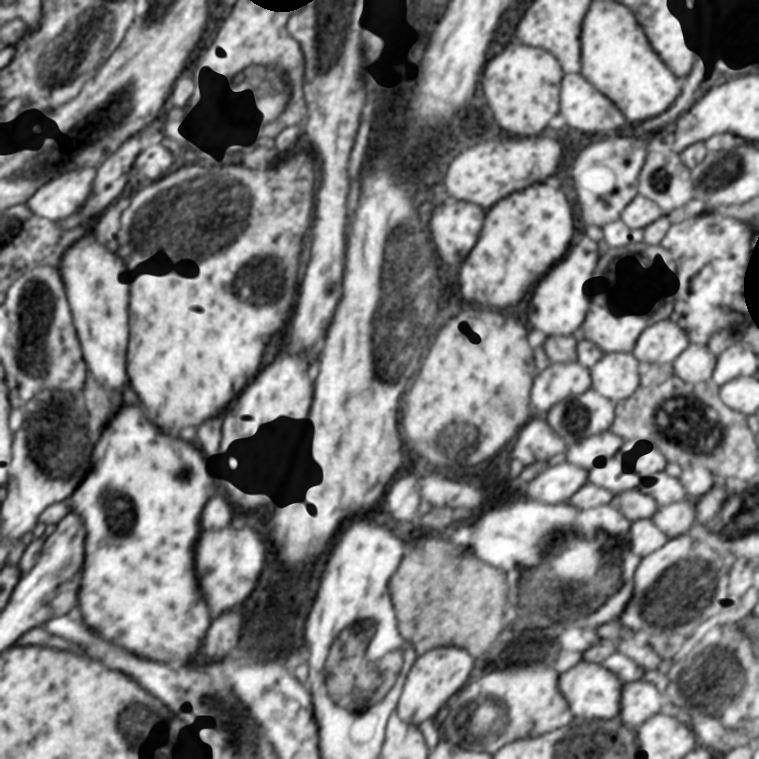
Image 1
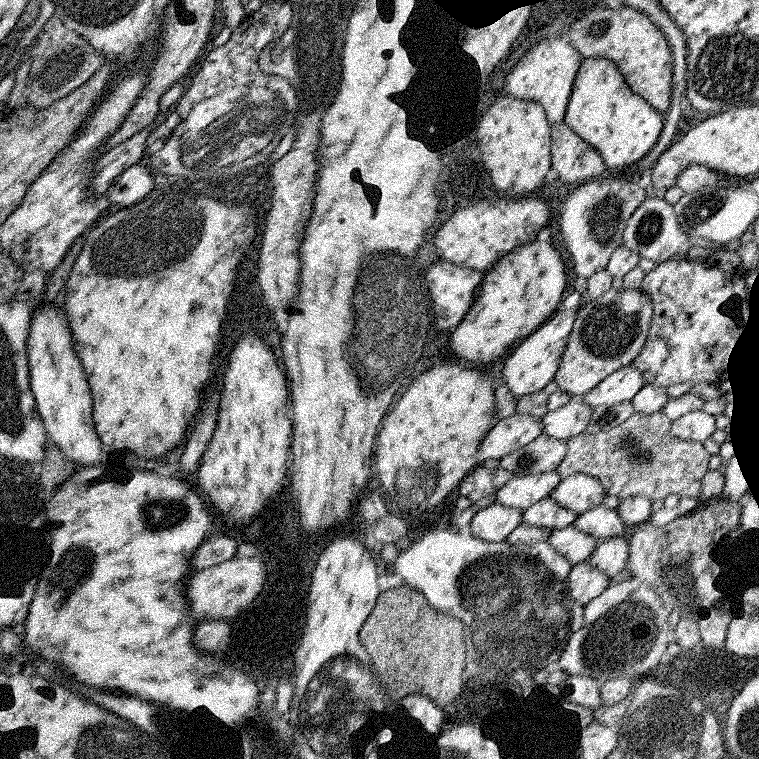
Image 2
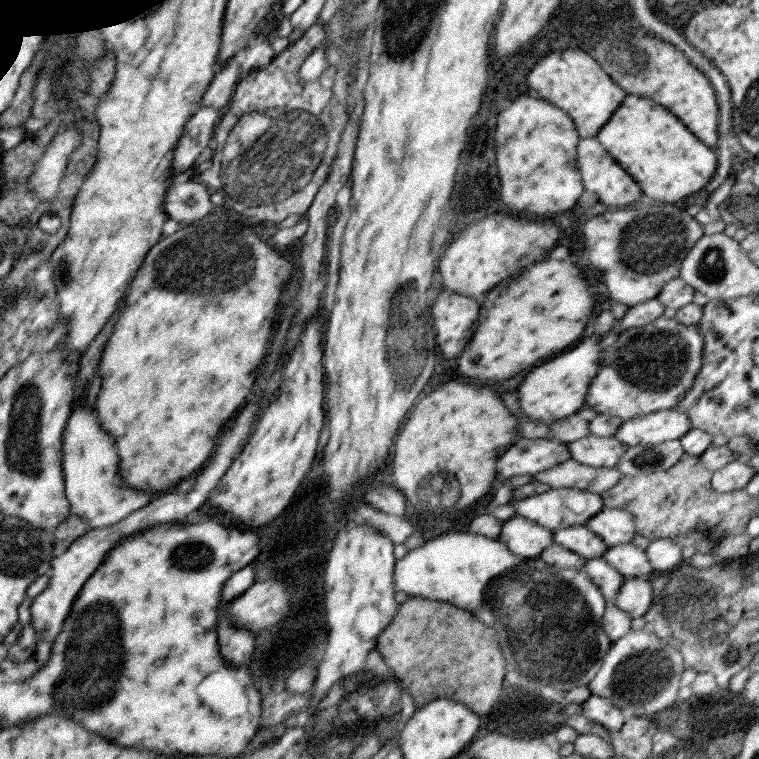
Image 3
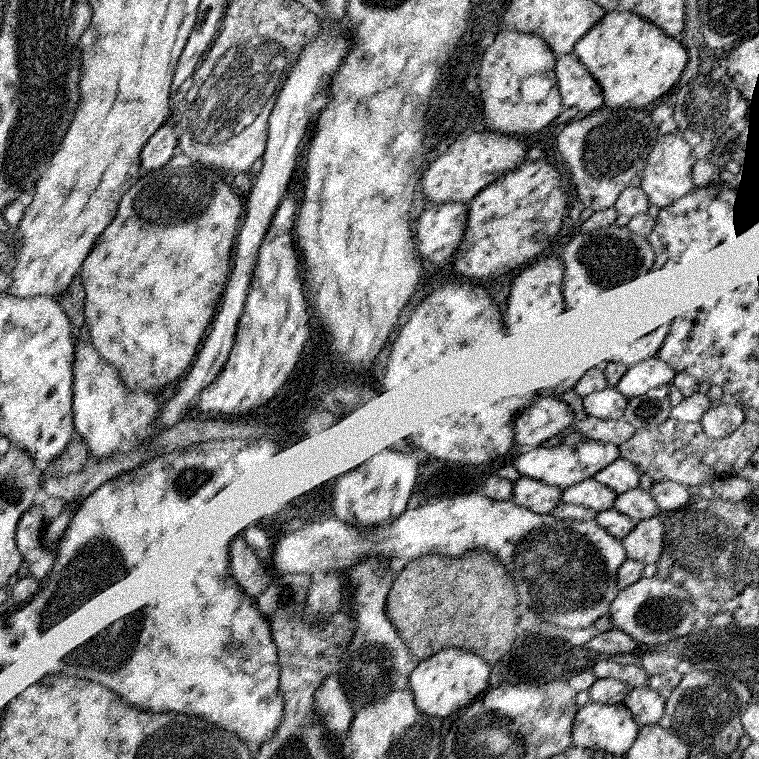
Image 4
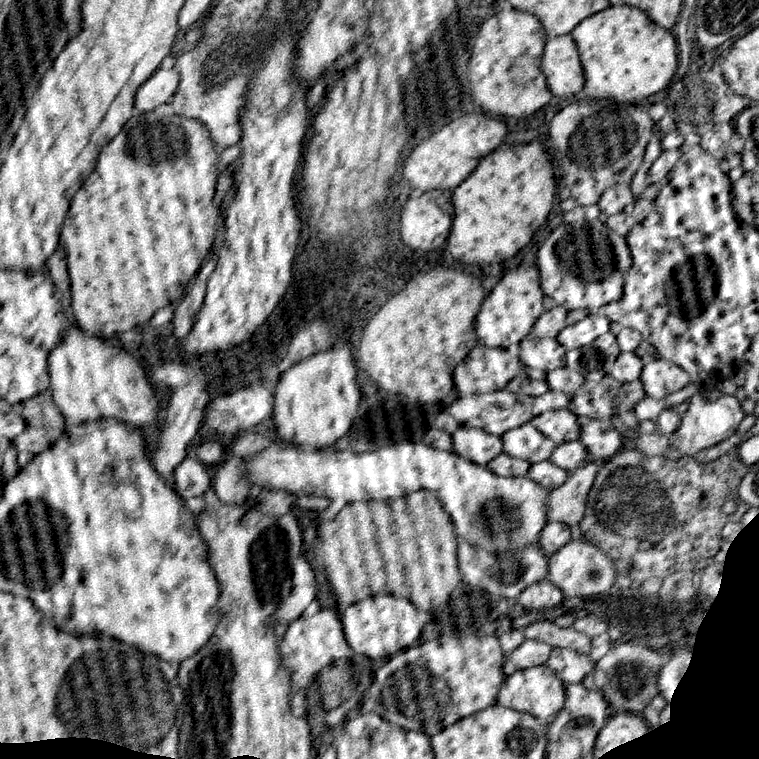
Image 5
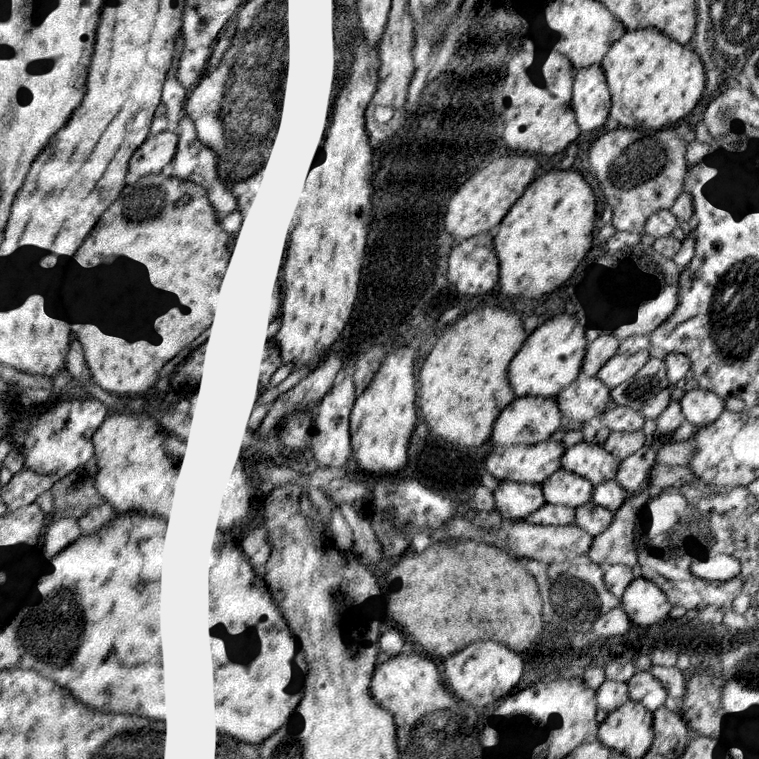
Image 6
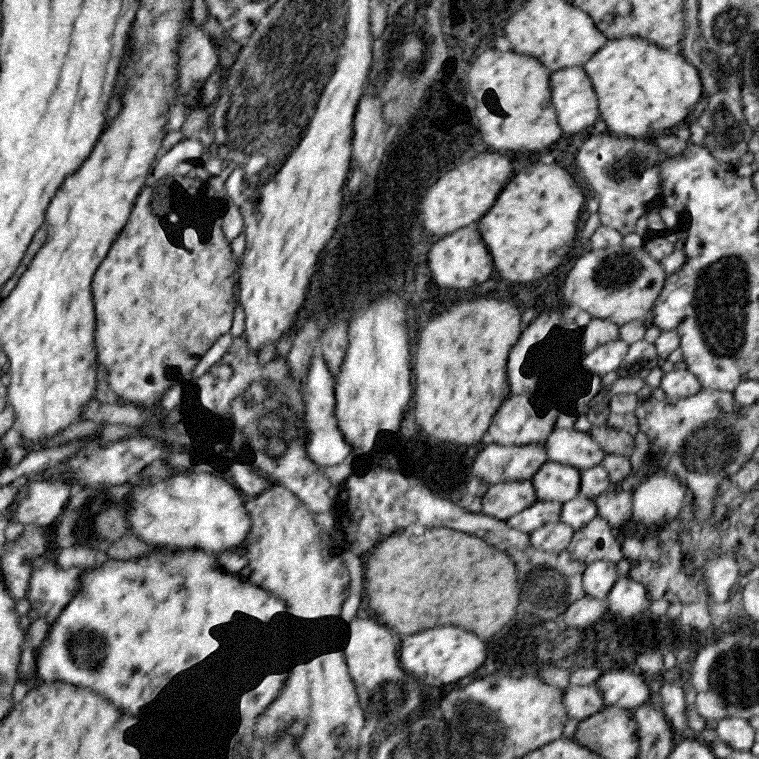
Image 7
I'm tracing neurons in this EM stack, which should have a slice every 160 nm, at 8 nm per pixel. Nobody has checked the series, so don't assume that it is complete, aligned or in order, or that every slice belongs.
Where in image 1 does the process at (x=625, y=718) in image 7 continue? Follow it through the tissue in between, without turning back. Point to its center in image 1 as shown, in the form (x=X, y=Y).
(x=593, y=692)

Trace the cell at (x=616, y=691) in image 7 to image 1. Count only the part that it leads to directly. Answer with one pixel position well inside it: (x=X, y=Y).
(x=641, y=701)

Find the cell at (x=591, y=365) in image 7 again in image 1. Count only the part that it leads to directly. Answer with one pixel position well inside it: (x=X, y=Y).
(x=662, y=344)

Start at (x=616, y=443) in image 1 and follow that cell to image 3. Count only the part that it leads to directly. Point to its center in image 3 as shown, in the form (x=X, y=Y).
(x=568, y=508)

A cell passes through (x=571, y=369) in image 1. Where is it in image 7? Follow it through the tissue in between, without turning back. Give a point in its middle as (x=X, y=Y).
(x=520, y=420)

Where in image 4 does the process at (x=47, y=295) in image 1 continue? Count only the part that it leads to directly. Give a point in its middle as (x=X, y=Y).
(x=27, y=347)

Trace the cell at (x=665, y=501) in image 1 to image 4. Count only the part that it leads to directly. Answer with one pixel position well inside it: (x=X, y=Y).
(x=637, y=505)

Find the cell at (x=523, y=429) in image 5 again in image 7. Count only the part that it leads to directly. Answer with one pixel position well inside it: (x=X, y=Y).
(x=552, y=482)

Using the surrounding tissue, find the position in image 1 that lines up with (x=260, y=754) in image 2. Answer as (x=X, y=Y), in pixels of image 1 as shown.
(x=286, y=720)

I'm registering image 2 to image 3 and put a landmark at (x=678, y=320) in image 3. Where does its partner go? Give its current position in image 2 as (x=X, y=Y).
(x=623, y=289)

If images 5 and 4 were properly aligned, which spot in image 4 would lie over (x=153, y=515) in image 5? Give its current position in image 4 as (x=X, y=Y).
(x=215, y=594)

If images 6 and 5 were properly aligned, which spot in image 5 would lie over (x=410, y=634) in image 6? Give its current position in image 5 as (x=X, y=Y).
(x=321, y=575)

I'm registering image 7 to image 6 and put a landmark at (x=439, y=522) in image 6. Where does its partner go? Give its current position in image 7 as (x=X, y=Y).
(x=427, y=524)

